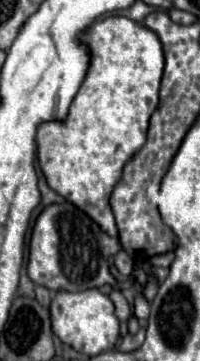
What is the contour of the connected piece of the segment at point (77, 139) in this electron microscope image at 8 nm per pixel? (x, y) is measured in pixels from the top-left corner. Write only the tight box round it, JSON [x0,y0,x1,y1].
[37,16,165,238]

